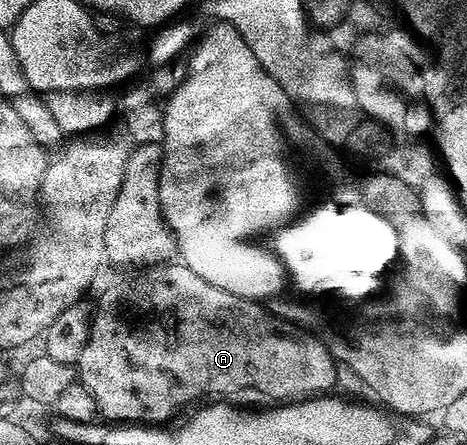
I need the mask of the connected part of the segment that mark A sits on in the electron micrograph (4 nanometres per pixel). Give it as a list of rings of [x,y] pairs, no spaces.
[[[183,263],[158,264],[145,268],[137,277],[108,289],[100,297],[100,302],[95,302],[92,315],[92,330],[90,339],[83,349],[78,362],[78,381],[85,385],[90,395],[96,397],[96,407],[101,418],[109,417],[112,423],[164,423],[164,420],[175,411],[179,405],[187,401],[196,401],[199,397],[204,399],[236,399],[249,389],[256,397],[265,397],[268,403],[287,402],[289,399],[311,399],[317,395],[324,395],[328,389],[338,381],[338,362],[323,341],[313,337],[311,333],[303,330],[298,325],[277,317],[271,309],[254,301],[247,301],[244,297],[230,295],[230,291],[222,291],[222,287],[214,287],[214,283],[206,283],[202,275],[194,275]]]

